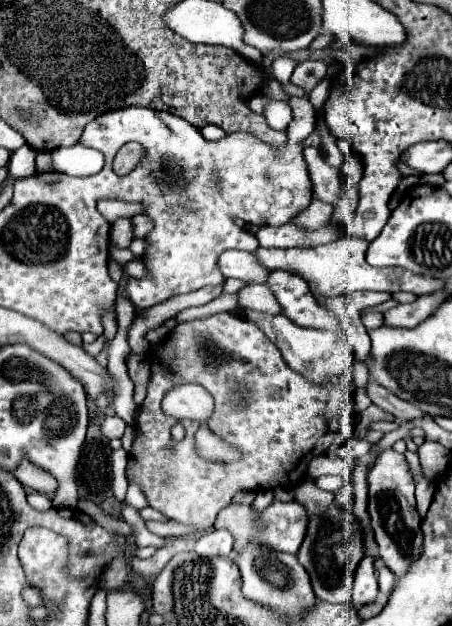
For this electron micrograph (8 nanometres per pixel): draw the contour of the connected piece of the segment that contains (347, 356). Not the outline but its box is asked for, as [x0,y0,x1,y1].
[244,311,354,385]

